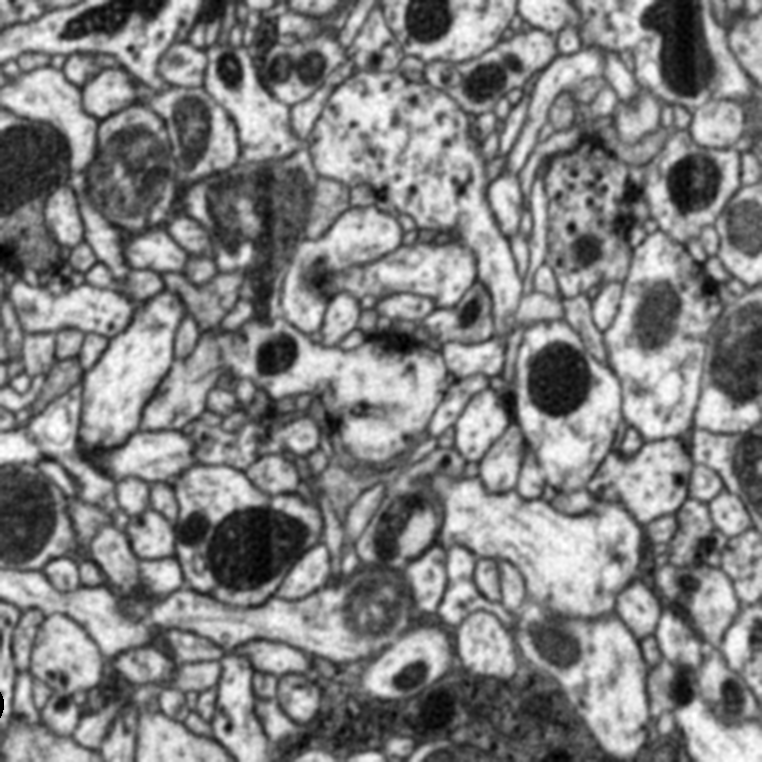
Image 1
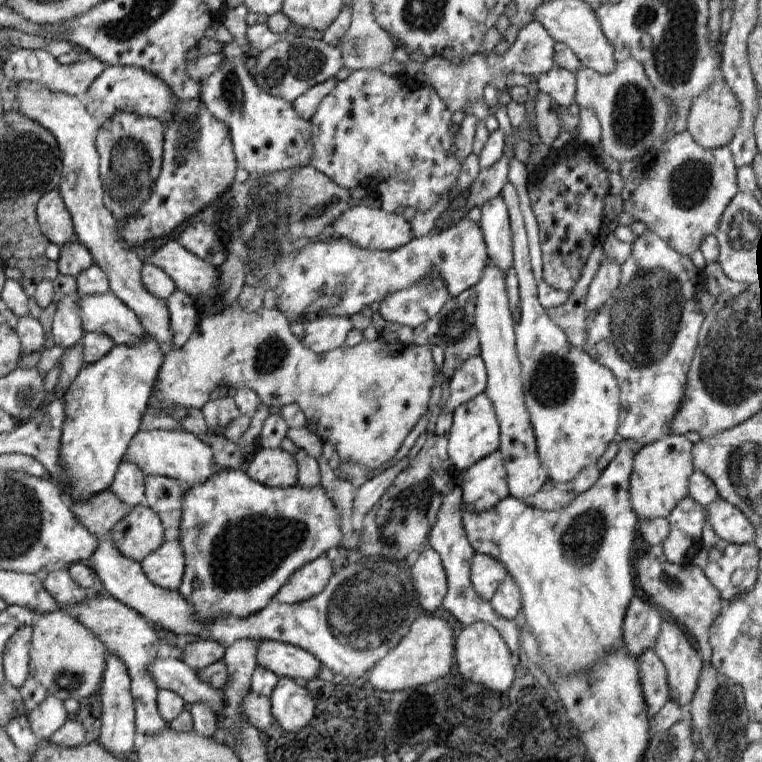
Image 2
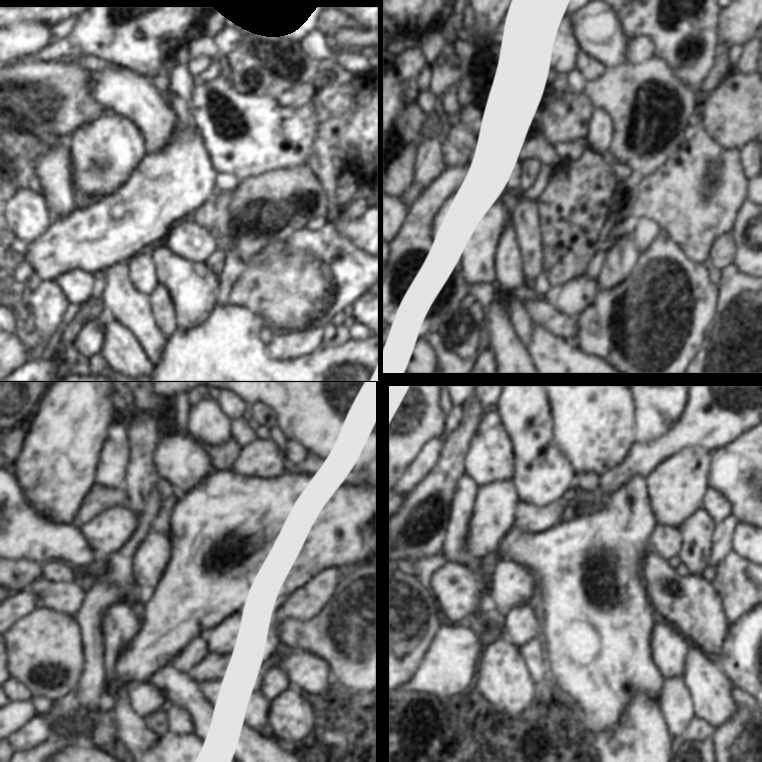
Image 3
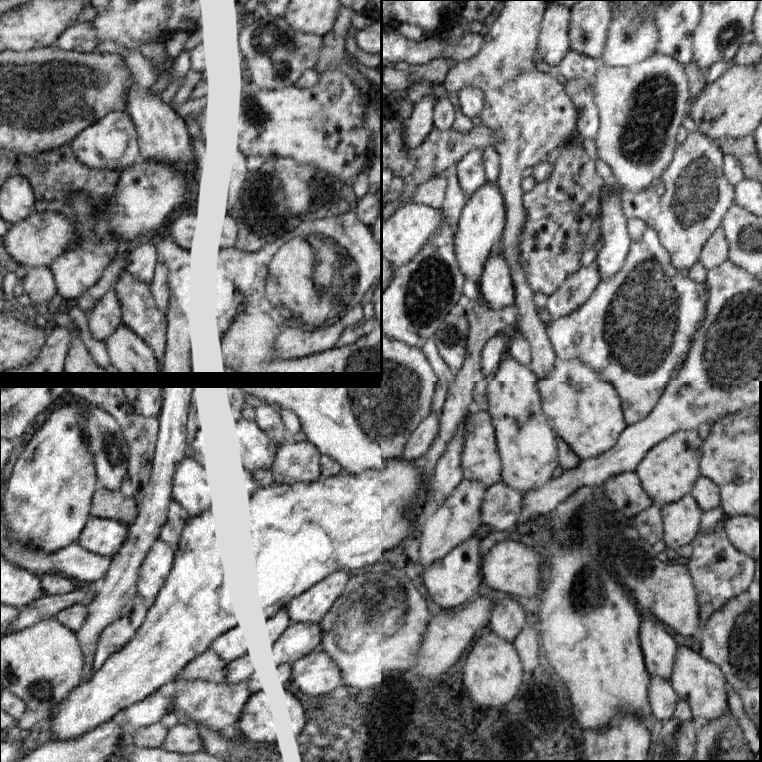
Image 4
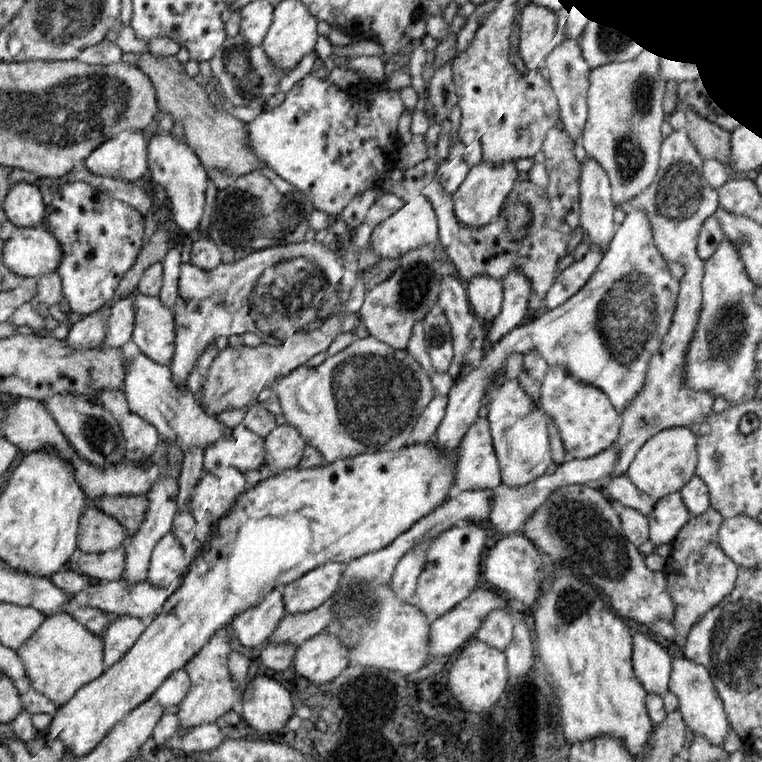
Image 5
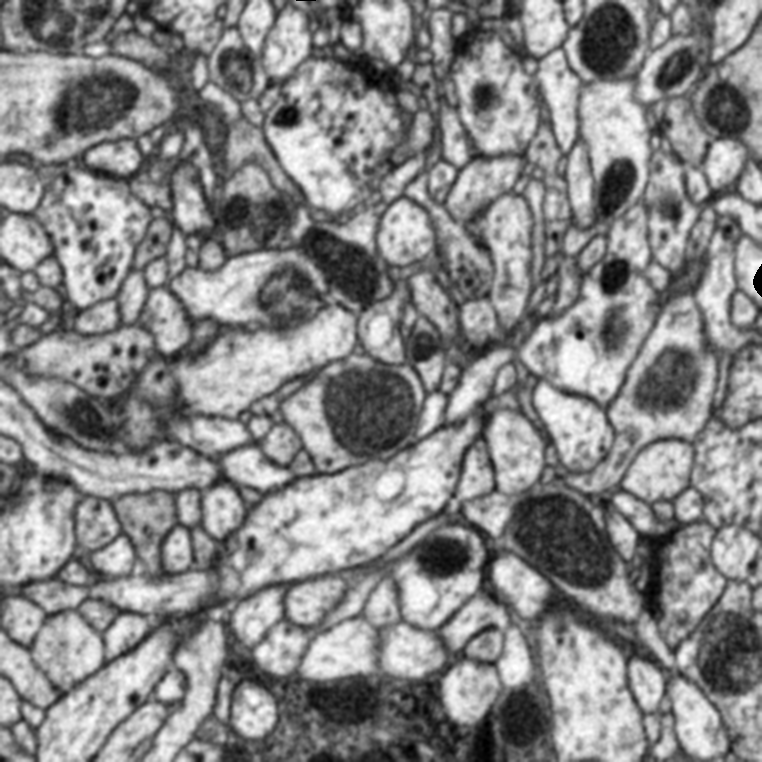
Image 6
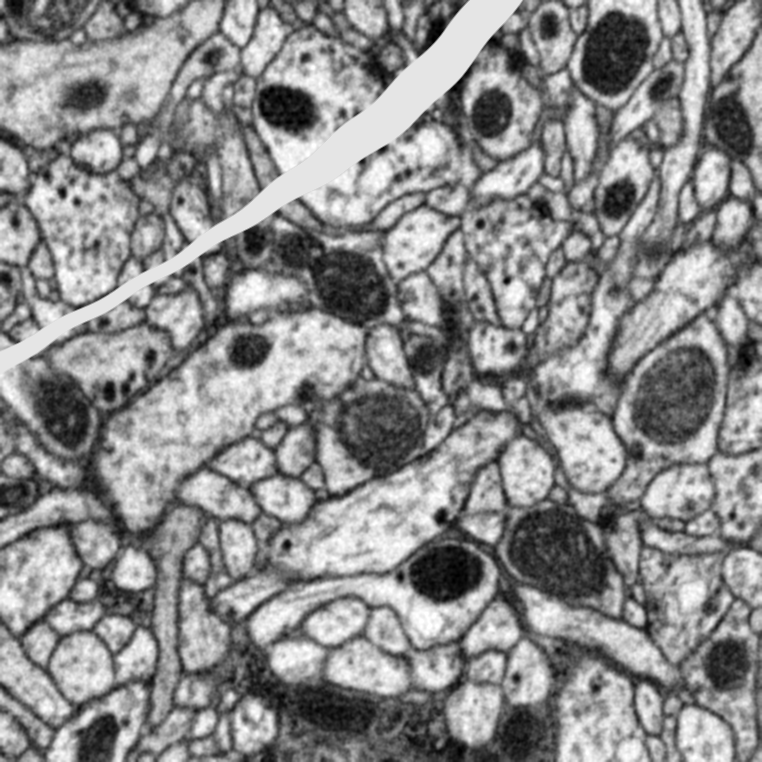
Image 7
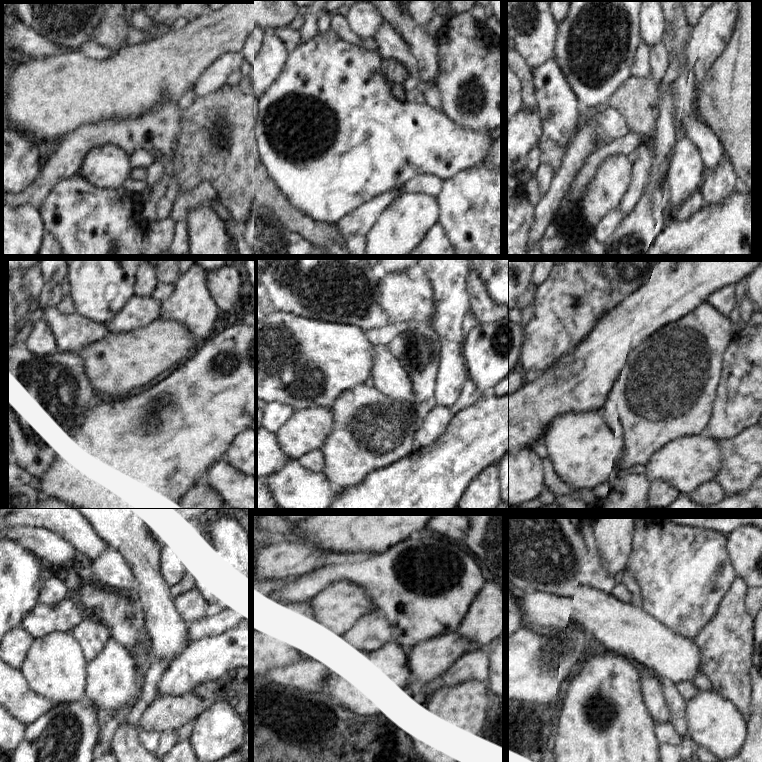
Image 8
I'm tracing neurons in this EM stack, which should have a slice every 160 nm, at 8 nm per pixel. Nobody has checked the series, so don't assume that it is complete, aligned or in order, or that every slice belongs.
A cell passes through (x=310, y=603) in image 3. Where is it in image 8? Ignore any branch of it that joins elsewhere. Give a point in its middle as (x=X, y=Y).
(x=340, y=605)

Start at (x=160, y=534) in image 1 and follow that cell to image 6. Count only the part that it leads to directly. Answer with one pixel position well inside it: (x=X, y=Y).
(x=98, y=527)

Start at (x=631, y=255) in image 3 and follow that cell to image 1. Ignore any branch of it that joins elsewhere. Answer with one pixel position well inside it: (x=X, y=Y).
(x=604, y=308)

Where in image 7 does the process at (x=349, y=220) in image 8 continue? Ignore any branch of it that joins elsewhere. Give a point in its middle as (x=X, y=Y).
(x=395, y=211)

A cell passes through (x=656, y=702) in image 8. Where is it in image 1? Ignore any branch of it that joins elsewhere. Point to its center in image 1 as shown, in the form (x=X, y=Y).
(x=638, y=608)

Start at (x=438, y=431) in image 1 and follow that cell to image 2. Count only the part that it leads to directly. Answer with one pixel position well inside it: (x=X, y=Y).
(x=470, y=381)

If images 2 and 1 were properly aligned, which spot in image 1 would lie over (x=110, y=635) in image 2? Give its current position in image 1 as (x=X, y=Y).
(x=110, y=635)

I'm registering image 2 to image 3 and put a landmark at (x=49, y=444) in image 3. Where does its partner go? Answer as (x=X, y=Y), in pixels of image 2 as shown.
(x=63, y=447)

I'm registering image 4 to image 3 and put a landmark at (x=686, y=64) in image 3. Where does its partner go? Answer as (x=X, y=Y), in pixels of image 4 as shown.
(x=678, y=62)

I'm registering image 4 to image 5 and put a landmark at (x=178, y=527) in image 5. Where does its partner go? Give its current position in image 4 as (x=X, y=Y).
(x=170, y=527)

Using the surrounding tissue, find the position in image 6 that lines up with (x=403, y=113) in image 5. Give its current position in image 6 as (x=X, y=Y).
(x=408, y=106)

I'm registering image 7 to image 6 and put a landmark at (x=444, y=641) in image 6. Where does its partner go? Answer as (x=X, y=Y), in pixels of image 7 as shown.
(x=454, y=654)

